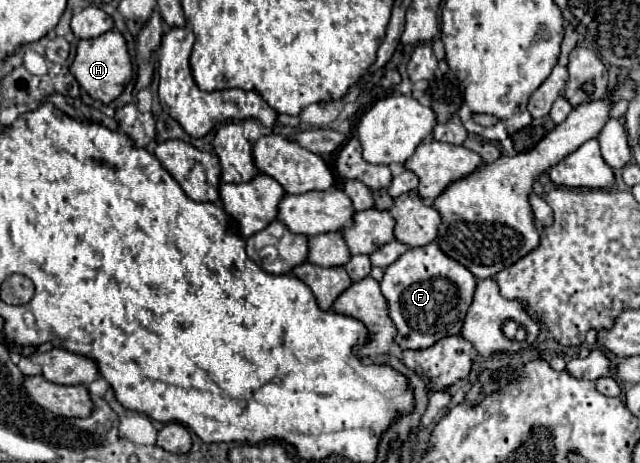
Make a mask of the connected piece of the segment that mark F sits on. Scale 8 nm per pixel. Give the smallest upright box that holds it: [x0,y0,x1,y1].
[381,241,475,349]

